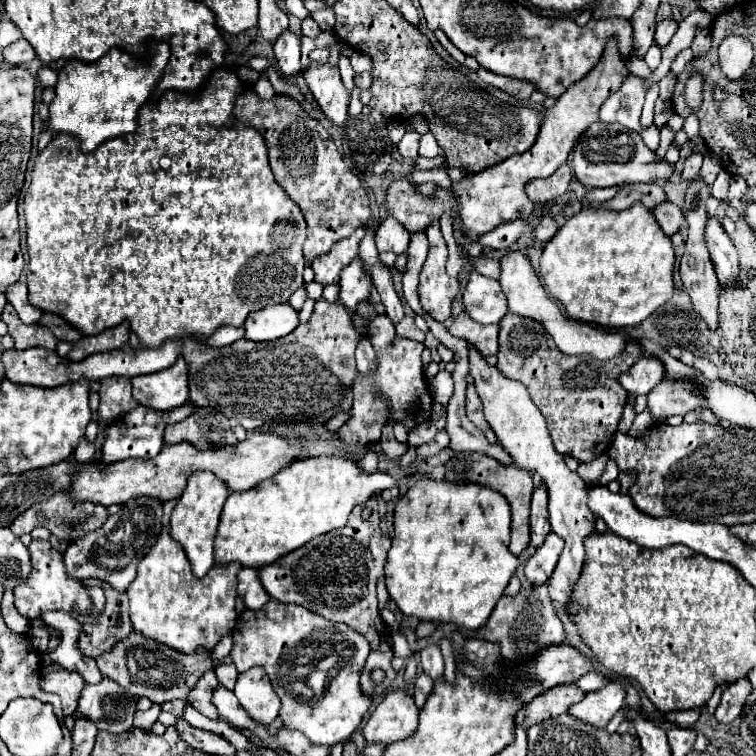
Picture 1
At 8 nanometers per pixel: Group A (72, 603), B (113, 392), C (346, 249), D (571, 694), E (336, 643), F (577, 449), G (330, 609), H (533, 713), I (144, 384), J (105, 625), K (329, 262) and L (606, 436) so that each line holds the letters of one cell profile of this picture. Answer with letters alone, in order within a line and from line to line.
A
B
C K
D H
E
F L
G
I
J

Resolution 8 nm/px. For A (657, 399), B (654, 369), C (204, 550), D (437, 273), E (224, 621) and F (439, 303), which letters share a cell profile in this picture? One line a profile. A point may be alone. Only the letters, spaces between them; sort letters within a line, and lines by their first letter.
A
B
C
D F
E

